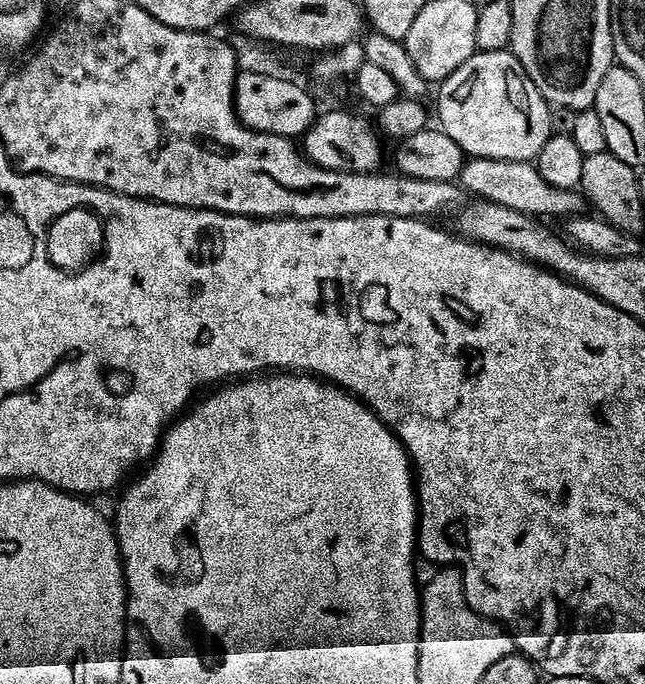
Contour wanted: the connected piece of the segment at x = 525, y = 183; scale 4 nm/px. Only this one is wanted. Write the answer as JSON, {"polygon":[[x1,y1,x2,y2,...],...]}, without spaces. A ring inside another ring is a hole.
{"polygon":[[474,156,465,159,458,183,465,193,473,197,489,200,498,206,506,206,510,210,518,210,533,218,544,216,564,216,571,218,581,211,582,196,571,188,550,186,542,174,538,174,535,163,526,160,495,160,485,156]]}

